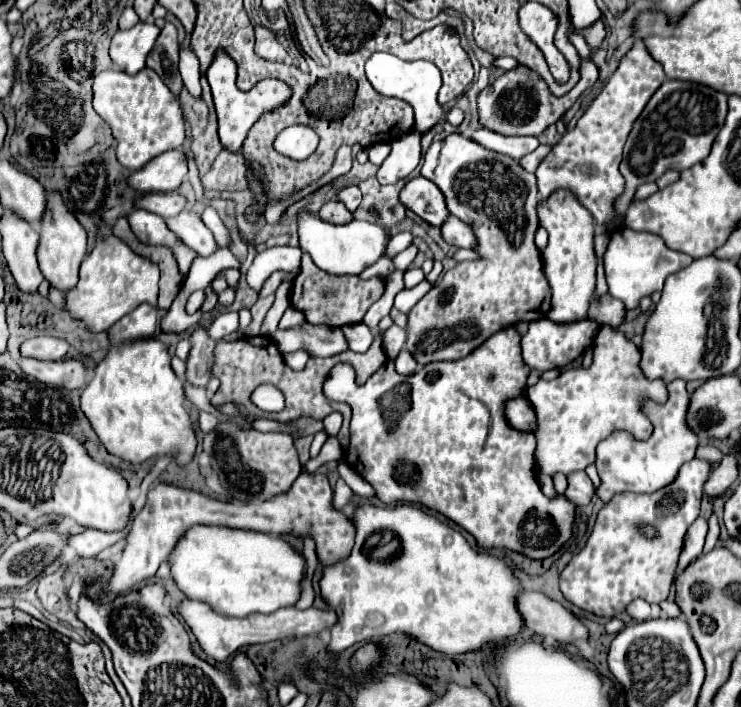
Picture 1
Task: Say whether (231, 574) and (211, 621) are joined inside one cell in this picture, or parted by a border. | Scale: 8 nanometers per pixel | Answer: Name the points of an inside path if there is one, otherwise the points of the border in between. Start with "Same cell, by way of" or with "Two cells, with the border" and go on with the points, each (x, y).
Two cells, with the border (187, 599), (209, 604), (215, 612), (228, 617), (245, 617), (255, 612), (272, 614), (278, 609), (295, 606)

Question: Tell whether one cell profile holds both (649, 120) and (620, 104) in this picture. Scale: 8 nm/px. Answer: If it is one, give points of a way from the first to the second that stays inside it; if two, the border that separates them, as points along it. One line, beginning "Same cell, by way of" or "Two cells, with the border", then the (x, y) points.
Two cells, with the border (619, 166), (622, 160), (624, 145), (637, 118), (645, 109), (651, 96), (661, 87), (661, 84), (666, 79)

